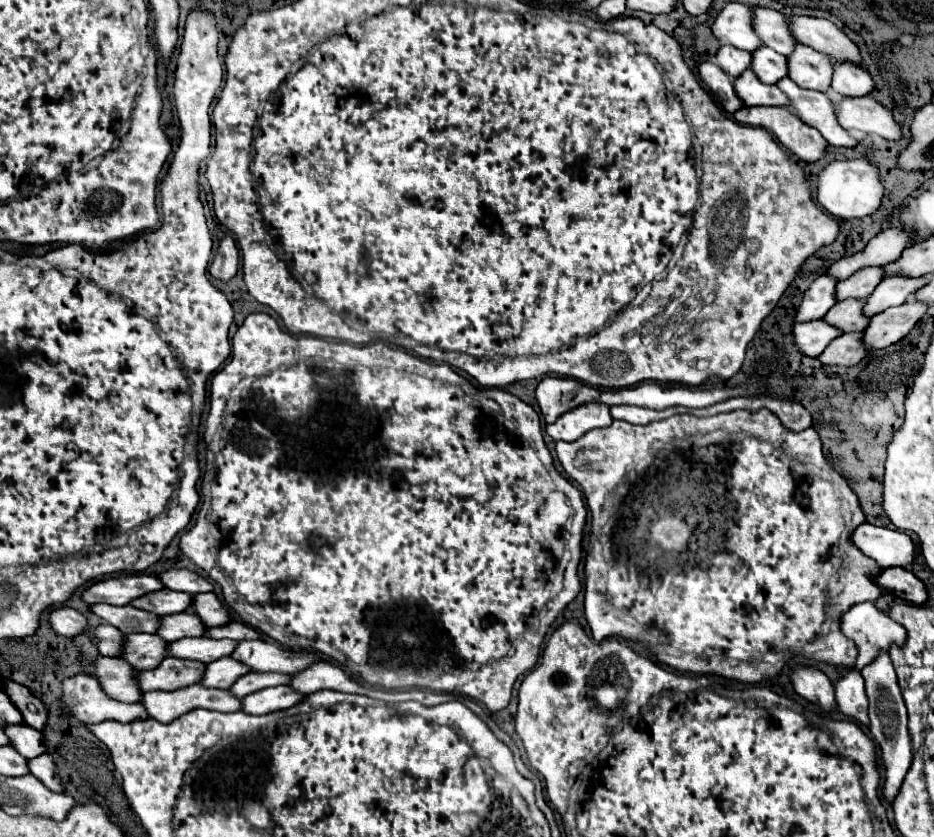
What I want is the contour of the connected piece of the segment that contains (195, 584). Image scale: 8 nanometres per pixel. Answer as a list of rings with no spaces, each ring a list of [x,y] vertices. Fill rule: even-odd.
[[[173,568],[161,574],[161,580],[167,588],[177,590],[177,592],[187,592],[187,594],[201,594],[201,592],[213,592],[213,584],[209,578],[191,572],[187,568]]]

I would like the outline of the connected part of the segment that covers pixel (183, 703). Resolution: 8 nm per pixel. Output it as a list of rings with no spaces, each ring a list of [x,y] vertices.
[[[201,684],[173,690],[173,692],[145,692],[141,700],[151,718],[159,722],[171,722],[193,708],[237,712],[241,710],[241,698],[233,696],[229,690],[205,688]]]

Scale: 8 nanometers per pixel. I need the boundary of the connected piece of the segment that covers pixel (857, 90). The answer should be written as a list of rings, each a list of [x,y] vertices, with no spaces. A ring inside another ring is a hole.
[[[835,64],[831,90],[837,92],[837,94],[841,94],[841,96],[861,98],[861,96],[869,96],[875,90],[875,82],[859,66],[853,66],[853,64]]]

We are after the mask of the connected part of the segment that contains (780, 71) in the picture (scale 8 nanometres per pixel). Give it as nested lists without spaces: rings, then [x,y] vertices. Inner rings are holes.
[[[763,46],[753,52],[753,62],[751,62],[753,72],[759,76],[761,82],[765,84],[775,84],[777,80],[785,78],[789,68],[787,68],[787,58],[773,52],[771,48]]]

